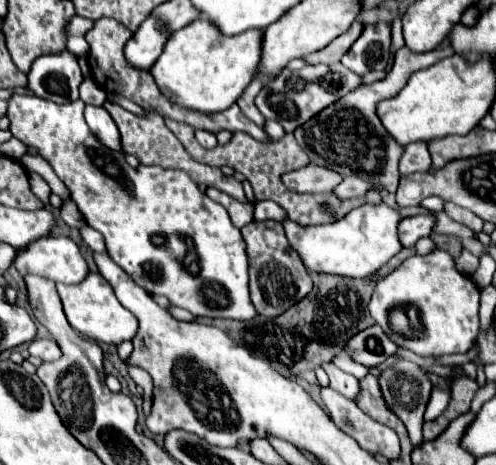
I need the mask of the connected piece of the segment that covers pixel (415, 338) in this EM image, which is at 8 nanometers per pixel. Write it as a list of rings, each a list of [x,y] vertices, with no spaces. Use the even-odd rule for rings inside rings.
[[[434,250],[426,256],[410,256],[406,258],[394,272],[382,278],[376,284],[368,310],[376,324],[390,336],[390,340],[400,346],[416,352],[418,356],[442,356],[442,354],[458,354],[468,352],[480,332],[478,324],[478,308],[480,308],[480,290],[470,280],[456,270],[454,258],[444,250]],[[412,304],[418,308],[420,322],[424,328],[410,328],[410,334],[394,332],[390,328],[390,312],[394,306]]]

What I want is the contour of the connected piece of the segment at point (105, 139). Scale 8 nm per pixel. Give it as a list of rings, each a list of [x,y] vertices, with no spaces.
[[[86,106],[84,110],[86,124],[90,132],[110,150],[122,152],[122,142],[120,142],[120,132],[112,120],[112,116],[102,108],[102,106]]]

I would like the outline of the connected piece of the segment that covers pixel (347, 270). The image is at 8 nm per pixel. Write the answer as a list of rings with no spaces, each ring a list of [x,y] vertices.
[[[364,204],[352,212],[348,212],[342,220],[336,220],[332,224],[322,224],[322,226],[300,226],[292,220],[284,220],[284,230],[288,236],[290,246],[298,252],[304,268],[308,272],[318,272],[318,274],[336,274],[336,276],[348,276],[348,278],[366,278],[374,274],[378,268],[382,268],[392,256],[396,256],[402,250],[402,244],[398,240],[398,226],[400,214],[386,204]]]

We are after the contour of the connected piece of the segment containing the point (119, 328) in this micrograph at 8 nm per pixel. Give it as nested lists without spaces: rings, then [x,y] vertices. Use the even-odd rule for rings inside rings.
[[[88,274],[86,280],[76,286],[56,284],[56,290],[62,298],[64,314],[74,330],[82,332],[84,336],[88,336],[96,342],[108,342],[108,344],[120,344],[124,340],[134,338],[134,334],[138,330],[136,316],[118,302],[112,286],[100,274]]]

